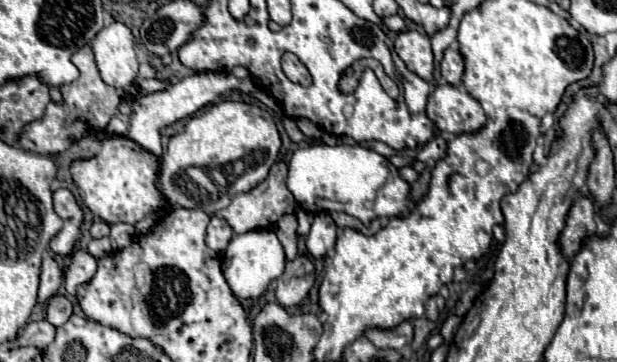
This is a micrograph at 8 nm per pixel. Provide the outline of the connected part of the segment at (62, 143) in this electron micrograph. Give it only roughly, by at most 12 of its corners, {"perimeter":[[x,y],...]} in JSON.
{"perimeter":[[93,51],[73,57],[81,77],[61,85],[19,143],[59,155],[103,131],[119,91],[101,81]]}

